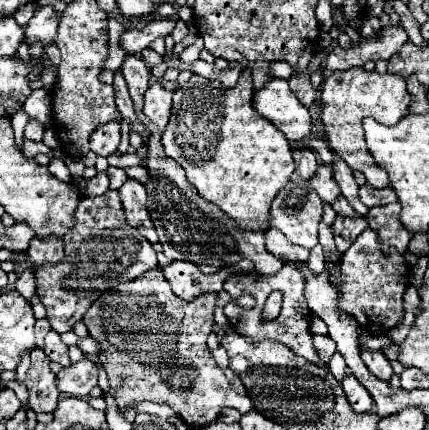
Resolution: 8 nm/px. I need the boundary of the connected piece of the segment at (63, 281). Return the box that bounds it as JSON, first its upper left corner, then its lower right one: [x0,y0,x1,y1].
[34,190,160,332]

